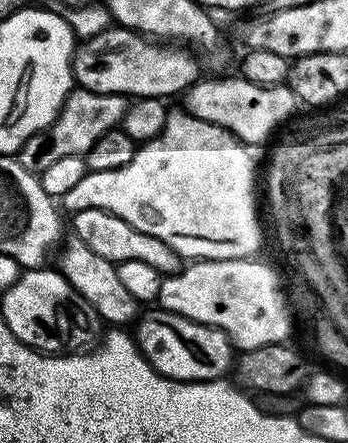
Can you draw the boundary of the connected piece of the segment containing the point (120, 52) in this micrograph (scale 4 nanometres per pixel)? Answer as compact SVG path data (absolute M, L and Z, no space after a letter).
M110 28L99 32L93 38L84 39L73 52L73 77L76 85L85 90L99 94L120 94L134 99L158 98L168 99L168 94L180 95L198 81L198 59L188 49L177 44L162 44L160 41L136 34L133 30Z

